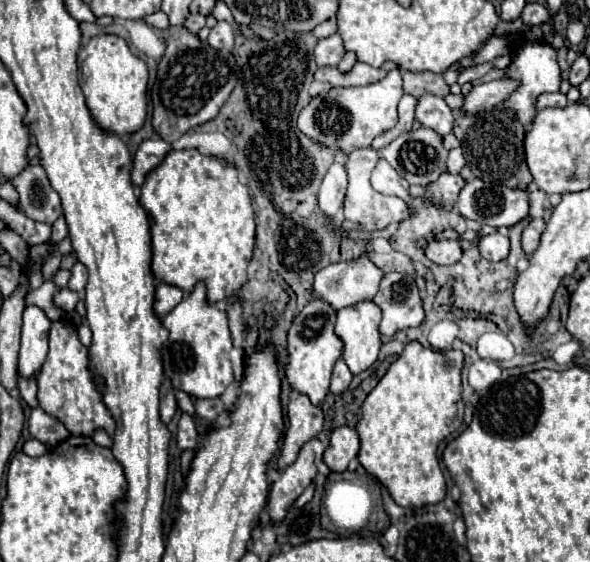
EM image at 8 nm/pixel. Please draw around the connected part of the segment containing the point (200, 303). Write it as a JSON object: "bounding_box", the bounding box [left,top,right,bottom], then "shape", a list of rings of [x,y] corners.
{"bounding_box":[162,282,234,398],"shape":[[[198,282],[194,290],[162,318],[162,324],[170,332],[166,344],[162,346],[162,366],[164,376],[172,380],[172,386],[196,398],[220,396],[234,382],[228,358],[232,350],[232,338],[226,312],[218,310],[206,298],[206,284]]]}

